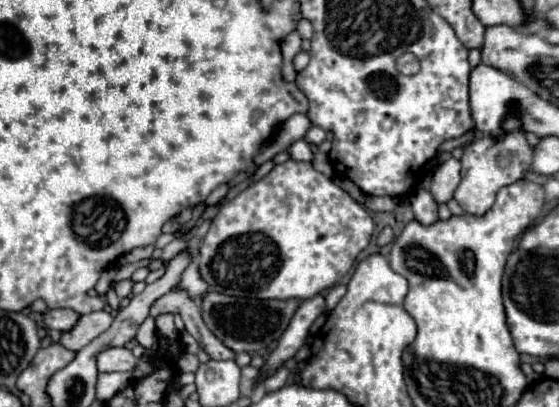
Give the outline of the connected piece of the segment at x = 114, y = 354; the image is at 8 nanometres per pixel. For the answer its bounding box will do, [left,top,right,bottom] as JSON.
[97,347,137,371]

